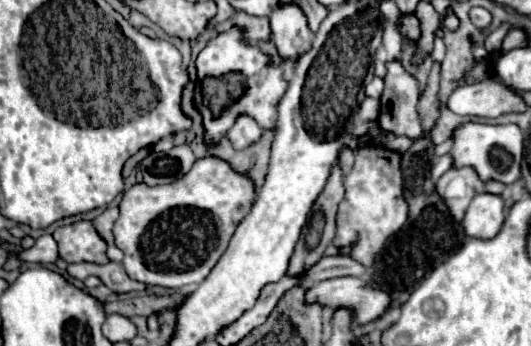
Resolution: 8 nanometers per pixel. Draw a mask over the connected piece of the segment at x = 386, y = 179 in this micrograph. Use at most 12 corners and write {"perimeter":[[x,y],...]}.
{"perimeter":[[356,152],[334,246],[370,266],[404,224],[400,154]]}

